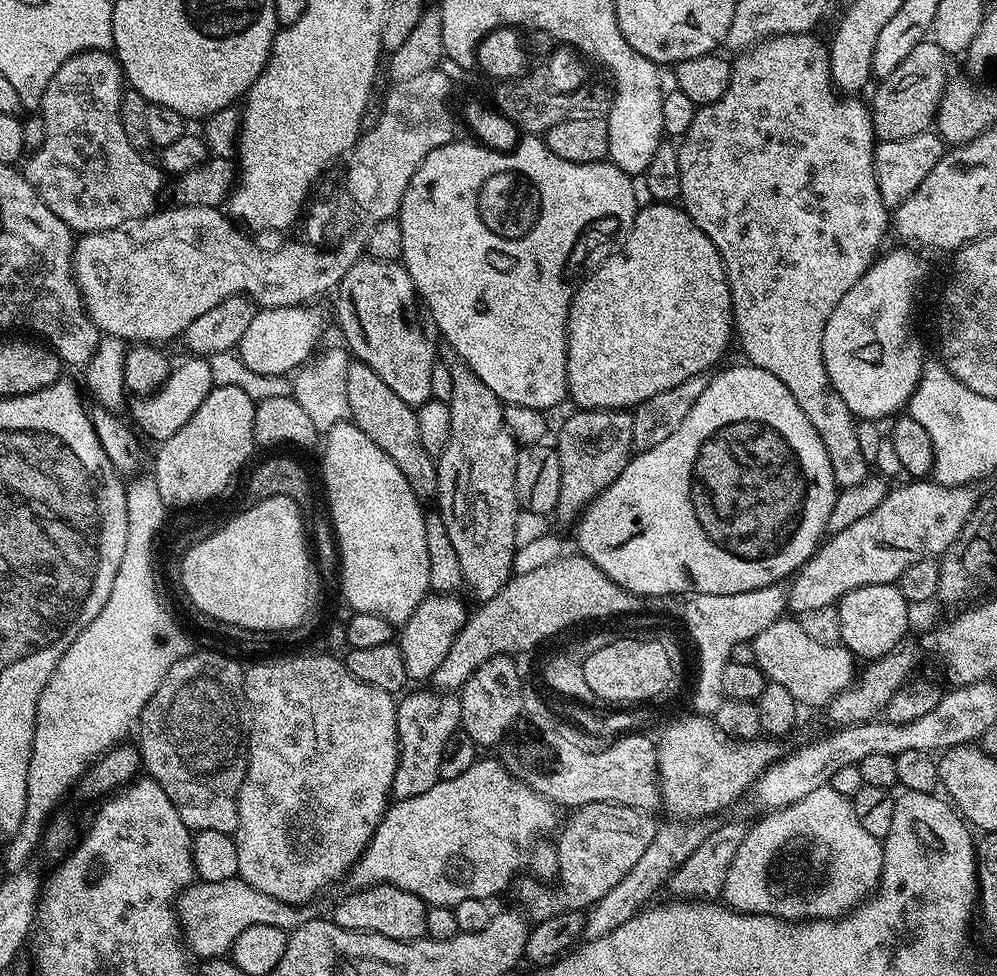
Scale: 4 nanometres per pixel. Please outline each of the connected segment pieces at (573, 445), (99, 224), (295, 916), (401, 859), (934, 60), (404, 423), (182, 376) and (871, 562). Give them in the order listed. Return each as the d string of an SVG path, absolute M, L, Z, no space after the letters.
M585 408L573 411L573 416L564 420L560 433L554 439L554 447L558 454L558 466L562 466L562 490L558 494L558 506L556 507L555 519L562 523L571 525L579 520L580 513L588 507L595 496L602 494L626 470L628 461L634 455L632 447L632 412L622 408Z
M108 50L103 52L79 52L74 58L62 62L62 66L58 66L58 70L52 79L52 87L50 89L50 100L52 96L52 120L50 116L50 119L47 121L46 142L42 142L39 150L31 153L23 161L22 171L25 178L30 182L30 186L34 186L34 190L42 198L42 202L46 202L46 206L50 206L50 210L54 210L54 214L58 214L58 218L62 218L62 222L66 222L66 226L72 229L73 233L83 234L85 232L101 232L111 228L121 228L126 222L137 220L143 216L150 216L153 212L157 211L158 204L156 204L156 199L159 198L160 191L164 188L166 176L153 161L152 165L150 161L143 160L140 157L143 156L141 149L130 146L130 138L126 138L126 130L122 130L120 103L125 91L126 81L124 73L120 71L120 62Z
M239 878L226 882L193 882L178 898L176 915L180 918L183 941L187 951L199 958L227 957L238 934L242 934L242 930L250 930L250 926L278 926L291 930L314 916L311 907L278 902L278 898L272 898L262 890L254 890L254 886Z
M478 758L466 774L458 774L458 778L449 780L441 779L430 786L426 794L418 794L418 798L395 801L384 813L382 822L378 822L376 833L352 865L346 880L356 890L373 888L375 884L398 886L433 908L455 908L467 900L488 902L491 896L506 891L508 887L509 891L517 879L516 874L525 871L532 847L541 839L540 832L557 831L556 812L557 805L530 790L526 782L514 778L499 759Z
M925 38L906 58L902 58L898 70L894 74L883 77L870 99L872 125L876 131L877 141L901 140L914 138L914 134L922 134L933 127L940 99L950 79L950 71L944 65L945 52L933 42Z
M360 360L351 361L346 383L351 423L356 424L358 430L362 430L362 434L366 434L366 438L370 438L370 442L374 442L374 446L378 446L378 450L382 450L386 458L390 458L390 462L398 466L398 470L402 470L402 478L410 482L410 490L414 490L414 494L420 497L421 501L428 502L428 499L431 501L438 490L437 461L430 454L426 454L426 446L422 446L422 437L418 435L416 409L402 402L402 398L398 398L398 394L394 394L394 390L390 390L390 386L386 386L386 382L382 382L382 378L378 378L378 374L374 374L374 370L370 370L370 366L366 366Z
M192 356L189 359L169 373L167 382L159 391L149 396L133 397L129 403L128 411L133 416L131 419L135 427L144 436L146 434L156 440L155 442L162 442L170 438L171 434L176 434L193 417L195 410L198 410L198 406L214 387L208 360L201 356Z
M916 478L911 482L912 484L904 484L901 488L893 487L888 495L882 498L882 502L878 502L878 506L874 510L870 510L870 514L866 514L866 518L858 518L858 522L854 522L850 526L846 526L846 530L841 532L831 533L821 543L820 547L816 549L816 553L809 558L800 568L799 572L791 579L787 585L788 589L788 606L787 611L792 614L811 614L813 612L820 612L823 608L833 607L839 600L841 600L850 590L858 590L862 586L874 586L875 584L896 584L900 579L904 570L909 569L914 562L922 562L923 560L930 560L939 558L943 555L945 550L950 547L951 543L958 538L959 532L963 529L964 523L970 518L972 512L976 508L978 501L978 493L976 488L972 486L965 486L963 488L947 488L941 484L937 484L931 478Z

